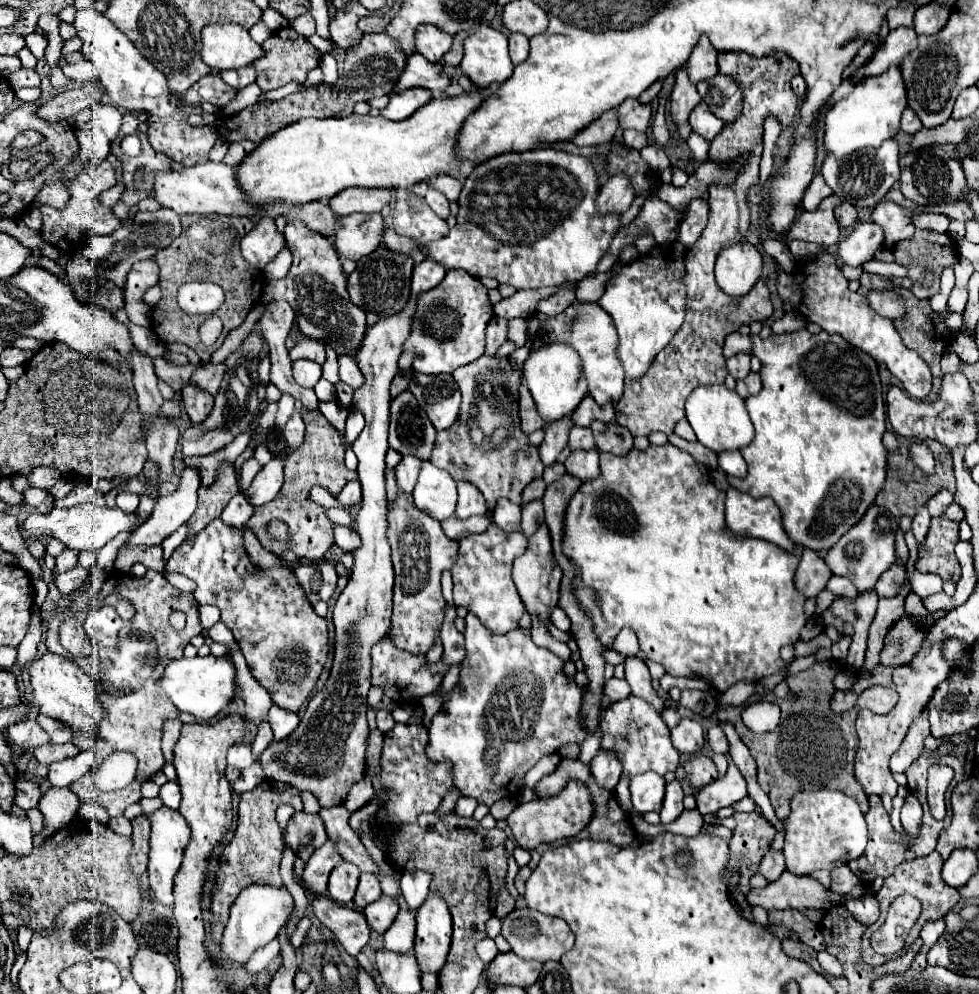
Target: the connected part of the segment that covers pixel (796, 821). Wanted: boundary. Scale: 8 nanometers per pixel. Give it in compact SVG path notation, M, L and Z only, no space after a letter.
M823 788L815 792L797 792L791 800L791 814L785 820L785 828L783 856L787 870L799 876L847 864L849 860L859 858L867 844L867 824L859 802L839 790Z

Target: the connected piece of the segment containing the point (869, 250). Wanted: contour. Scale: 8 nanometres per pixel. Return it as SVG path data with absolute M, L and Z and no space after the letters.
M865 222L859 224L843 242L837 244L837 258L841 264L861 266L873 260L875 250L881 246L883 246L883 230L873 222Z

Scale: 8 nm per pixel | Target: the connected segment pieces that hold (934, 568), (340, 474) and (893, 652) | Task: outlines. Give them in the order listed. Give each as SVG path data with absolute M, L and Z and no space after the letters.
M937 516L931 520L931 528L921 544L915 568L923 572L939 574L943 580L959 580L961 566L955 556L955 544L959 542L959 524Z
M303 410L303 420L305 420L305 426L307 426L305 442L303 442L301 448L297 448L295 452L291 452L287 456L287 462L285 462L285 484L283 484L281 492L269 504L263 504L263 506L255 508L253 516L247 522L247 528L261 540L261 544L269 552L281 556L285 552L283 550L283 544L277 542L277 540L273 540L265 532L265 526L267 526L269 520L277 520L277 518L283 520L283 518L287 518L287 526L291 530L291 540L285 546L291 552L295 552L299 560L317 562L333 546L333 534L331 534L333 522L327 518L325 508L319 506L319 504L315 504L311 500L309 490L311 490L311 486L319 484L319 486L327 488L335 496L349 480L355 480L357 478L357 472L349 470L345 466L345 460L343 460L343 452L345 450L343 450L343 444L341 444L341 436L335 430L335 426L323 414Z
M909 614L897 620L885 636L883 650L879 654L879 662L883 666L903 666L909 664L913 656L917 656L923 640L927 638L927 624L921 626Z

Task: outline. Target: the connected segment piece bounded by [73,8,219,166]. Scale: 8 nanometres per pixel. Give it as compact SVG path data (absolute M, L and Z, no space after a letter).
M95 8L79 10L75 14L73 22L79 38L83 40L83 54L85 58L97 68L101 76L101 84L111 98L113 104L125 108L125 110L141 110L147 112L149 118L149 142L159 152L165 152L175 162L181 162L183 166L195 166L199 162L207 162L207 154L217 142L219 134L211 126L189 126L183 112L183 102L173 96L167 88L167 80L163 72L159 72L133 44L119 32L111 20L107 20L101 12Z

